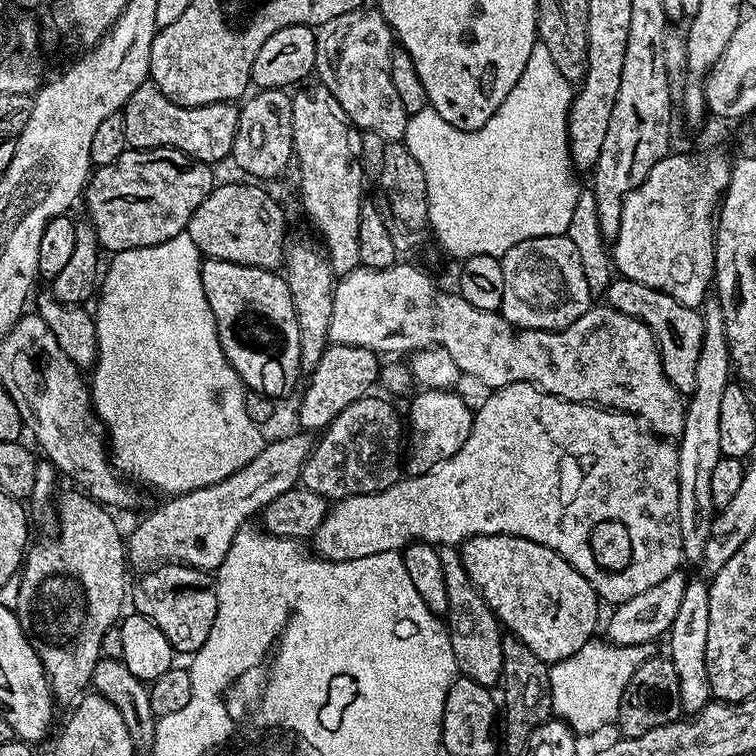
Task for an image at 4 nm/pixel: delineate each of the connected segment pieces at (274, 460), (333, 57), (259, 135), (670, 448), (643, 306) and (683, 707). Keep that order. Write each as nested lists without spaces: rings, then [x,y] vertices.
[[[296,430],[293,436],[281,440],[269,439],[264,449],[246,462],[242,470],[230,474],[209,488],[173,495],[160,504],[132,533],[126,536],[126,560],[139,570],[158,564],[188,564],[202,572],[211,573],[226,558],[234,538],[249,523],[252,515],[263,513],[264,507],[278,494],[297,487],[304,464],[314,447],[314,436],[308,430]]]
[[[361,6],[319,25],[314,72],[317,77],[320,75],[319,83],[322,87],[338,98],[338,106],[342,106],[357,128],[382,134],[382,138],[387,140],[403,141],[410,113],[402,106],[402,98],[398,98],[398,90],[394,88],[394,78],[390,78],[393,51],[394,33],[392,27],[384,21],[384,15],[375,7]]]
[[[261,88],[253,91],[239,105],[239,109],[240,117],[238,118],[238,130],[234,134],[231,163],[236,163],[248,175],[245,177],[268,182],[264,180],[278,175],[288,163],[293,163],[294,160],[292,96],[283,88]]]
[[[508,384],[505,388],[489,391],[487,395],[484,405],[475,409],[472,429],[458,454],[454,454],[446,462],[437,464],[429,472],[401,478],[394,486],[381,492],[371,492],[365,496],[347,496],[344,500],[335,501],[329,507],[322,526],[318,526],[316,535],[311,537],[310,544],[315,555],[326,560],[357,560],[370,554],[400,552],[417,540],[437,546],[459,546],[471,536],[521,536],[530,542],[538,542],[566,558],[566,562],[570,562],[570,566],[574,566],[574,570],[578,570],[582,578],[589,580],[596,590],[597,597],[601,601],[609,600],[612,606],[637,597],[642,591],[649,590],[650,586],[657,585],[681,567],[680,560],[683,561],[685,555],[678,526],[678,454],[677,445],[671,439],[657,436],[637,417],[630,416],[627,412],[617,412],[595,404],[576,404],[572,400],[564,400],[560,396],[543,392],[534,384]]]
[[[616,278],[608,288],[607,307],[617,308],[624,314],[643,320],[656,336],[660,346],[660,361],[664,363],[666,378],[681,394],[691,394],[696,389],[696,371],[698,358],[704,345],[704,317],[690,306],[682,306],[670,294],[662,290],[654,290],[650,286],[642,286],[633,280]]]
[[[704,578],[689,579],[682,602],[679,603],[678,614],[666,633],[668,649],[666,655],[674,662],[674,671],[680,679],[680,710],[684,714],[700,712],[708,704],[713,703],[710,674],[706,674],[706,637],[710,627],[710,594],[709,581]]]

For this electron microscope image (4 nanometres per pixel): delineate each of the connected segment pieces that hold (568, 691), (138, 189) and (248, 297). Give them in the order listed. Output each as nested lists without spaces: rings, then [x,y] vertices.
[[[600,638],[593,639],[584,644],[582,650],[569,654],[564,660],[558,660],[556,664],[548,669],[547,691],[550,693],[550,708],[559,719],[565,720],[571,726],[573,732],[583,734],[583,732],[596,732],[599,728],[604,728],[608,723],[615,721],[620,715],[620,703],[622,694],[626,690],[626,682],[634,678],[634,670],[638,670],[637,664],[632,664],[632,656],[628,656],[628,668],[604,668],[605,641]]]
[[[129,148],[114,162],[101,164],[89,175],[82,193],[82,204],[88,207],[87,223],[98,234],[98,242],[105,253],[115,254],[166,242],[185,231],[190,214],[202,206],[202,198],[212,192],[213,169],[200,160],[190,158],[173,148]]]
[[[205,259],[200,265],[200,273],[206,302],[216,319],[218,342],[230,366],[239,374],[245,389],[261,392],[277,402],[283,401],[283,396],[290,395],[295,390],[296,383],[302,379],[298,318],[294,310],[294,302],[290,298],[287,279],[276,270],[247,268],[225,260]]]

